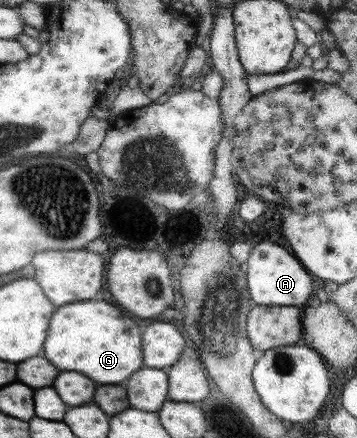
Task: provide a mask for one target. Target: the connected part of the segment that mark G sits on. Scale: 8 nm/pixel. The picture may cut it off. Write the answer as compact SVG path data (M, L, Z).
M79 301L59 306L55 311L55 319L51 319L51 331L47 331L47 347L43 347L43 357L51 359L59 371L79 371L89 379L95 379L95 385L123 385L133 371L137 371L141 363L142 335L137 325L117 309L117 305L109 305L105 301Z

